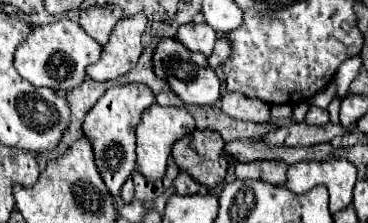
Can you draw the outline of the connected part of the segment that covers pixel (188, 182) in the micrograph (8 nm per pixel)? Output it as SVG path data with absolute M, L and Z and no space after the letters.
M180 172L180 174L176 176L176 180L174 180L174 188L176 188L178 194L186 196L186 194L198 194L202 186L200 186L192 176L188 176L186 172Z

